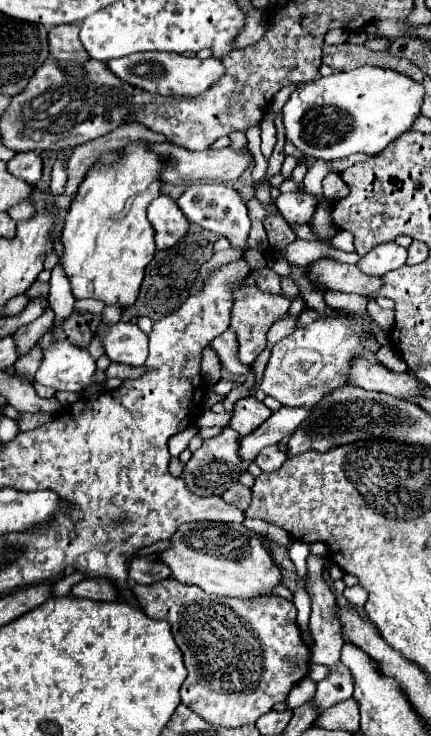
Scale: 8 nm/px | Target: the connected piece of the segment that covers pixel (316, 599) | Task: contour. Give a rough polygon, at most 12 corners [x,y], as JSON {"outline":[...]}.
{"outline":[[307,556],[311,662],[339,664],[337,600],[323,582],[323,556]]}

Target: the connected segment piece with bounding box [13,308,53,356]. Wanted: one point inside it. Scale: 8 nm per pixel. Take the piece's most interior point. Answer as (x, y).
(27, 336)

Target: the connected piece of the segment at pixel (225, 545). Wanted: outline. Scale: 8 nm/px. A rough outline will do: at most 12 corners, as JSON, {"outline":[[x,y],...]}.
{"outline":[[191,522],[159,558],[207,594],[271,596],[281,570],[243,524]]}

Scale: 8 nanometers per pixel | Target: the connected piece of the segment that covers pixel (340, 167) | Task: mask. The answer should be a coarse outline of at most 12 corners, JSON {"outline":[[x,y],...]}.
{"outline":[[349,156],[343,160],[331,162],[335,172],[343,172],[345,168],[365,162],[371,156]]}

